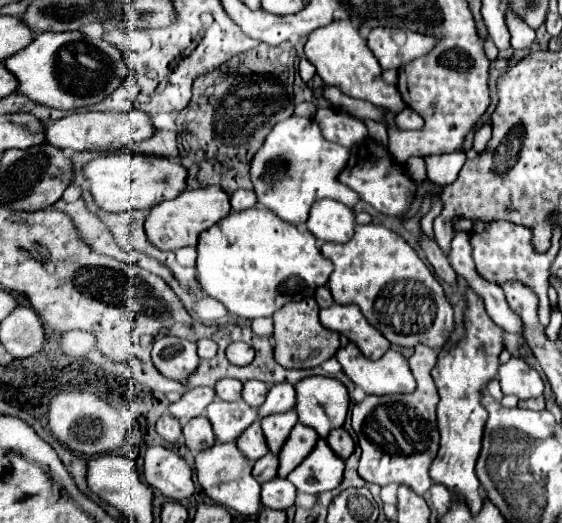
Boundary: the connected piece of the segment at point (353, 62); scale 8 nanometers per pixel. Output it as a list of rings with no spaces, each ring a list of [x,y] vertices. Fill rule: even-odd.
[[[334,20],[328,26],[316,28],[304,44],[304,56],[314,64],[316,74],[324,84],[336,86],[348,96],[370,100],[374,106],[404,106],[398,88],[382,80],[378,60],[372,56],[366,40],[360,36],[360,30],[350,20]]]

